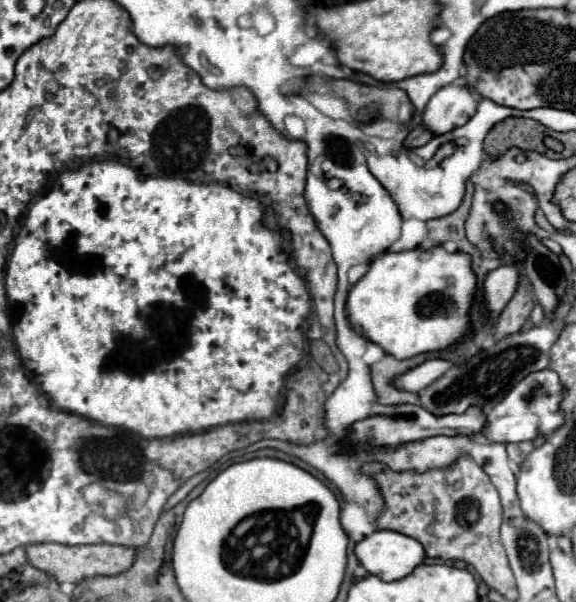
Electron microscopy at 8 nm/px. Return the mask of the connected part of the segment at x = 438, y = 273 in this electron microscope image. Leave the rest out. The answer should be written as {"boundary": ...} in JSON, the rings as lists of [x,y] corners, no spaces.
{"boundary":[[[433,246],[433,248],[429,248],[429,250],[413,248],[413,250],[405,250],[405,252],[383,252],[383,254],[379,254],[377,258],[371,260],[369,272],[351,288],[349,298],[347,298],[347,312],[349,312],[351,324],[363,328],[365,338],[369,338],[371,342],[379,344],[387,354],[391,354],[391,356],[395,356],[395,358],[399,358],[399,360],[407,360],[407,358],[413,358],[413,356],[417,356],[417,354],[441,352],[441,350],[445,350],[445,348],[449,348],[449,346],[461,342],[463,338],[473,336],[469,312],[471,312],[471,306],[473,306],[475,290],[477,290],[477,276],[475,276],[475,272],[473,272],[473,268],[471,268],[471,256],[465,254],[465,252],[447,252],[443,246]]]}

